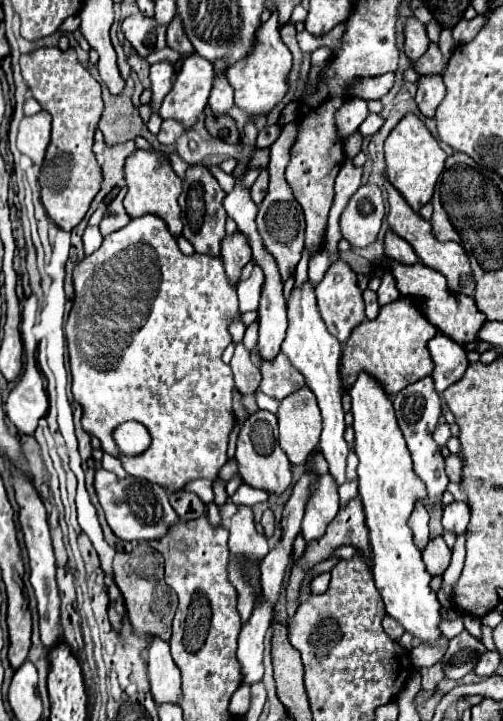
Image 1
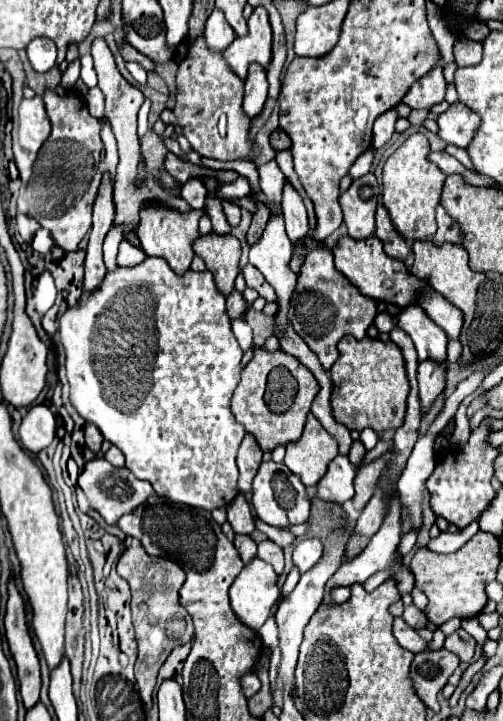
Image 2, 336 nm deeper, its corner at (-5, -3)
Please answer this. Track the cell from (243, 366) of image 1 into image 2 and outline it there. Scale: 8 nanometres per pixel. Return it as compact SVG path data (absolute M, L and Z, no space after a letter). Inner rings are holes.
M246 434L242 444L240 444L240 450L238 450L238 456L236 456L236 464L240 468L240 478L238 478L238 490L242 494L250 492L252 488L252 478L258 470L262 462L262 450L258 448L258 442L254 442L252 434Z

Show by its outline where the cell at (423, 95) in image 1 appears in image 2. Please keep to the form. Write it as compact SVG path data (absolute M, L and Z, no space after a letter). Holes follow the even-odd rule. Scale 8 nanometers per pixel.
M462 102L450 104L450 108L446 112L442 112L436 122L438 122L438 136L446 144L454 144L460 148L466 148L470 144L474 130L480 126L478 114L474 114Z

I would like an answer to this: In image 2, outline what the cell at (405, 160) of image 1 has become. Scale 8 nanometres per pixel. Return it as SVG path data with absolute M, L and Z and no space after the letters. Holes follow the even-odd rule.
M416 132L386 160L384 164L384 206L390 212L390 218L396 230L406 240L430 240L436 232L436 206L440 204L442 184L446 174L428 160L430 142L424 134Z

